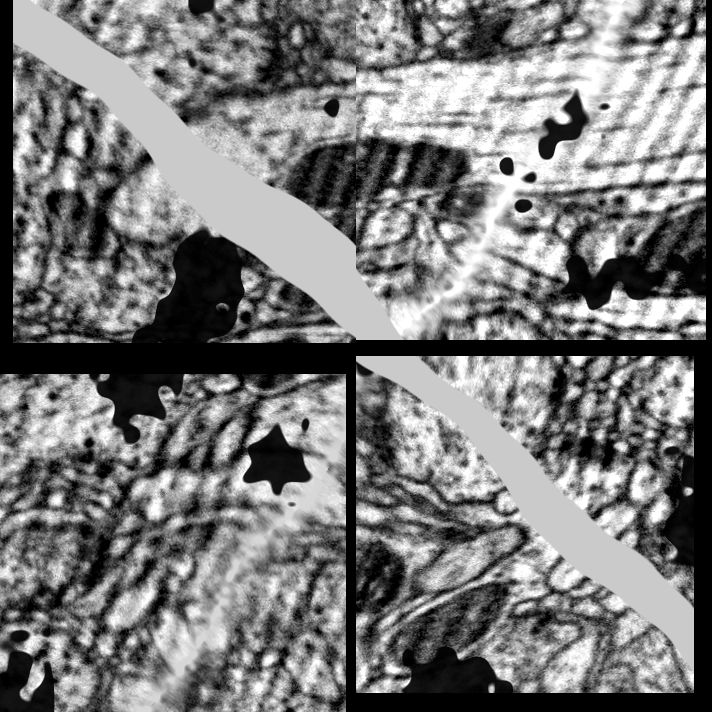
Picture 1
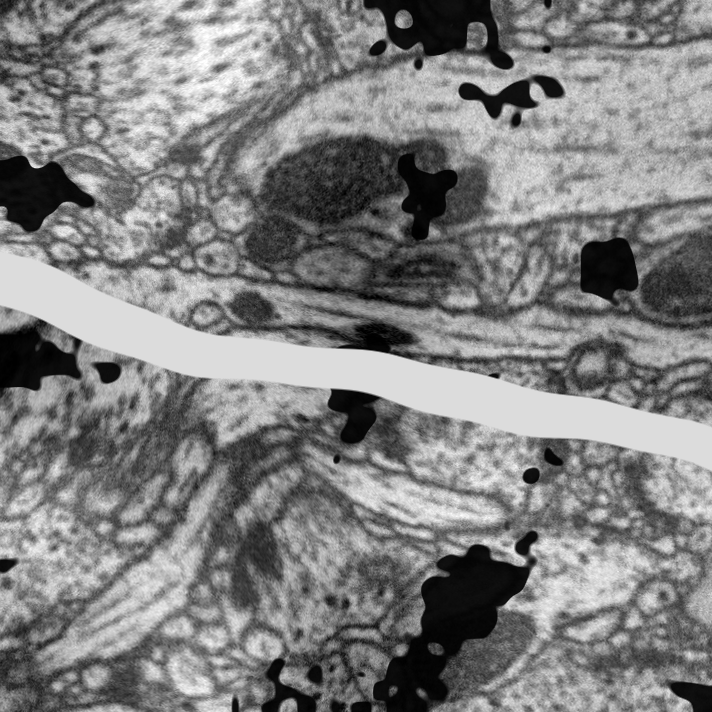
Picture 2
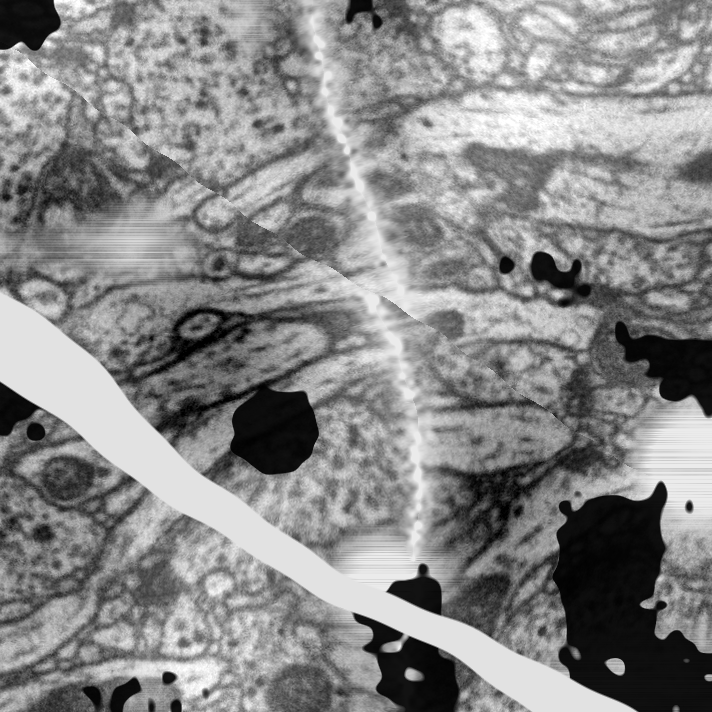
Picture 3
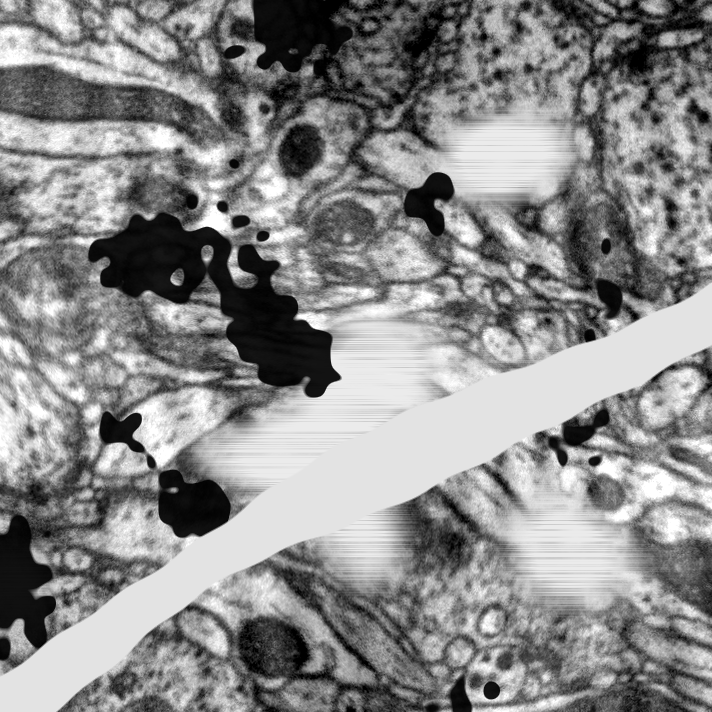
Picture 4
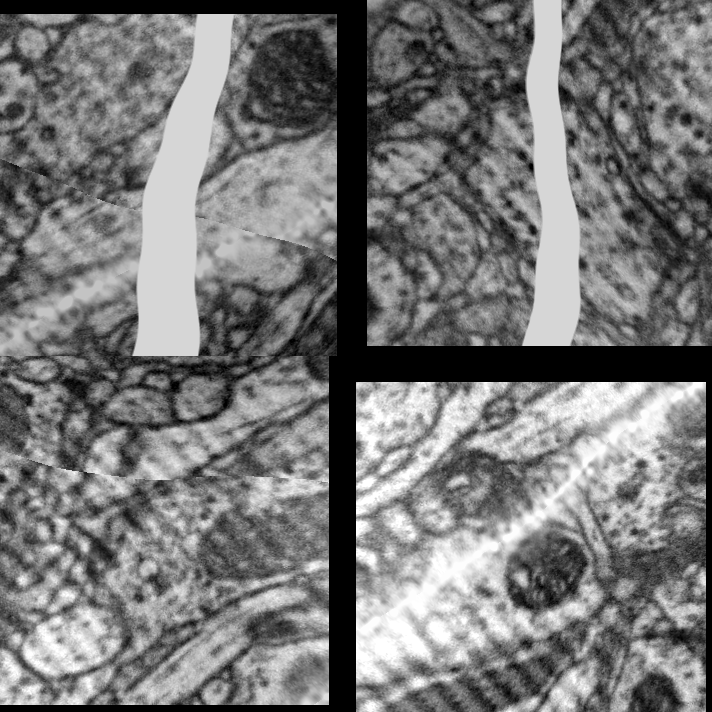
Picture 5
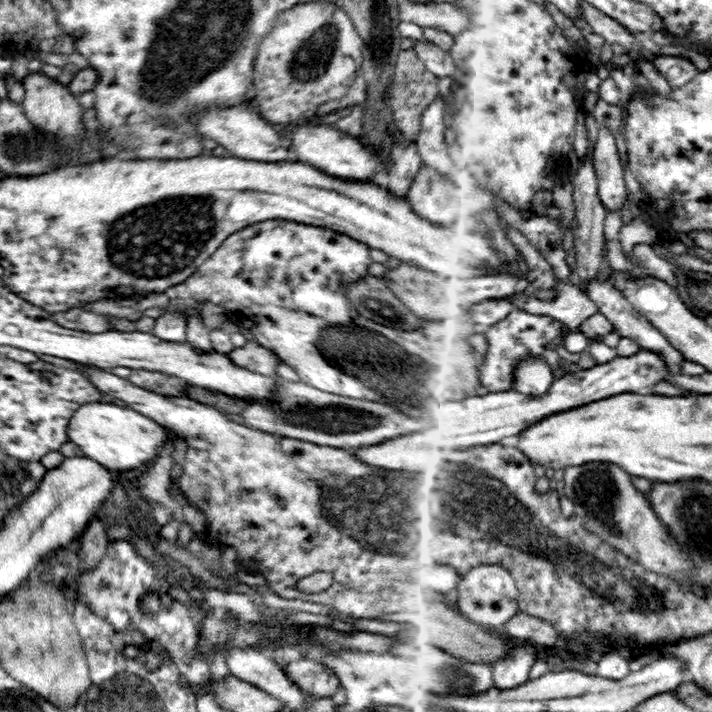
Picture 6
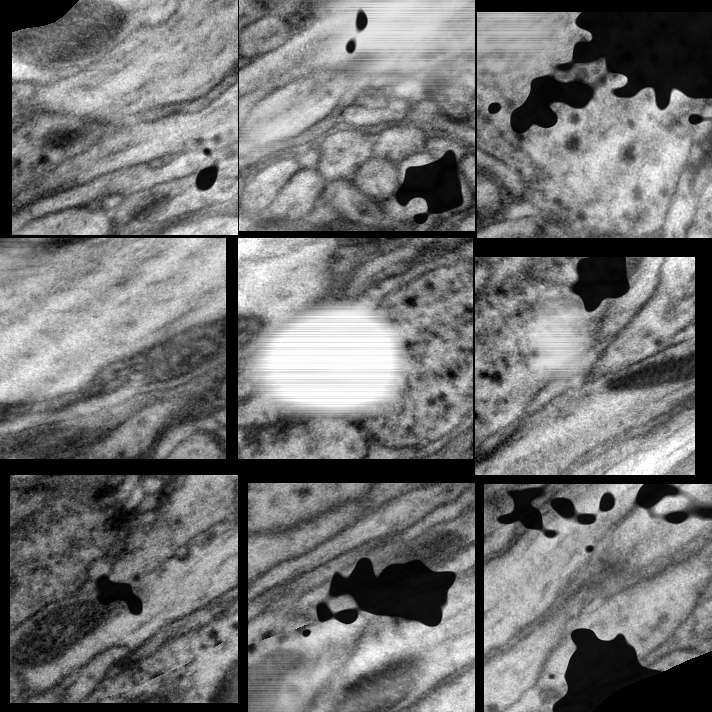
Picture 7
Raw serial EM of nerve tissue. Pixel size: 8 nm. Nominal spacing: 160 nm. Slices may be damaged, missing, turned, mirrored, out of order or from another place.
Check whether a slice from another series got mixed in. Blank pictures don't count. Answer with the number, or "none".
7

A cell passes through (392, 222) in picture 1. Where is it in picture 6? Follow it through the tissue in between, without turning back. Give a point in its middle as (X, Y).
(429, 296)

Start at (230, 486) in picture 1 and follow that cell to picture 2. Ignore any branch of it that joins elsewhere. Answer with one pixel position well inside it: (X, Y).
(405, 500)

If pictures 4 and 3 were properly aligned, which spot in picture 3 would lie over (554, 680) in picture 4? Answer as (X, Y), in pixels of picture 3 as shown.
(137, 646)

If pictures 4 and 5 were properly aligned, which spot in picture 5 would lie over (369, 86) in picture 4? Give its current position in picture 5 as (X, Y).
(429, 215)

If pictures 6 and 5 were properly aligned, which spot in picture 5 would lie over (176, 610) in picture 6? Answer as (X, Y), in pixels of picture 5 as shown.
(43, 489)

